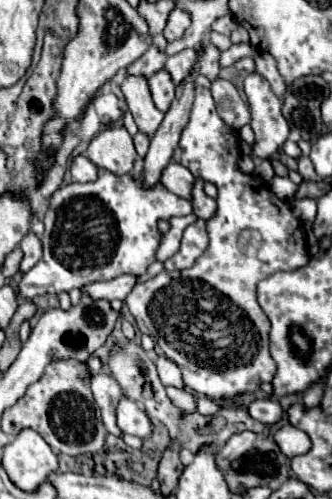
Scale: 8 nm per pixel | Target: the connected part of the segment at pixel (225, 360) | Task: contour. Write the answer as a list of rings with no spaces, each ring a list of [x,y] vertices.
[[[198,85],[190,121],[182,131],[180,143],[172,159],[188,167],[194,177],[210,181],[218,187],[218,199],[216,199],[218,209],[214,217],[206,221],[210,245],[202,253],[202,257],[198,257],[194,267],[182,271],[160,271],[152,279],[138,283],[128,295],[130,313],[134,315],[136,323],[144,327],[146,335],[154,339],[156,347],[168,359],[172,359],[180,369],[200,375],[200,379],[184,379],[184,385],[200,395],[208,395],[210,399],[234,397],[258,389],[262,381],[272,381],[276,365],[274,359],[270,357],[270,321],[268,317],[264,317],[264,311],[258,305],[256,287],[262,279],[266,279],[276,271],[292,271],[304,267],[310,261],[300,219],[292,213],[286,201],[270,193],[270,187],[262,179],[256,179],[254,175],[240,171],[238,167],[240,157],[242,151],[236,129],[226,125],[216,113],[210,89]]]

